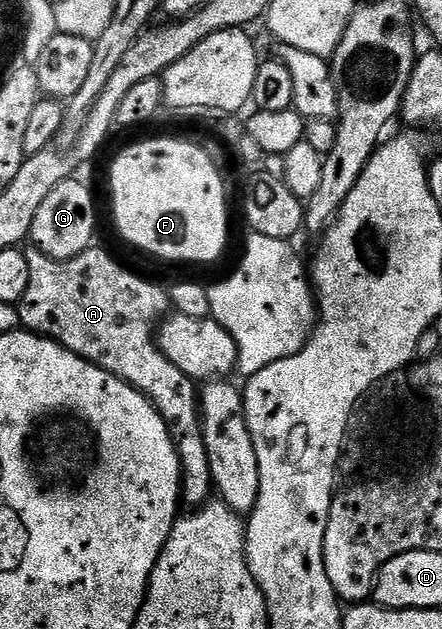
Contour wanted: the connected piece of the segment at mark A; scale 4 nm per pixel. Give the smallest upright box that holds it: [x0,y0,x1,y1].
[16,247,212,507]

